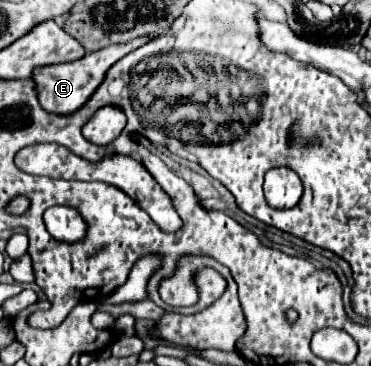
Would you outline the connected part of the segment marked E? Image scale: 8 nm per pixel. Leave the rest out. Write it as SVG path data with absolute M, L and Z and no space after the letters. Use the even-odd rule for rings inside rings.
M141 35L141 37L131 39L127 43L115 43L115 45L109 45L105 49L91 51L85 57L71 61L71 63L37 67L37 71L33 71L33 75L31 75L31 79L35 81L37 95L41 95L41 107L47 109L49 113L61 113L61 115L69 115L69 113L77 111L77 107L81 107L85 103L85 99L89 99L89 95L93 95L93 91L101 85L107 69L113 63L117 63L123 55L127 55L127 53L139 49L141 45L149 43L151 39L153 39L153 35Z

